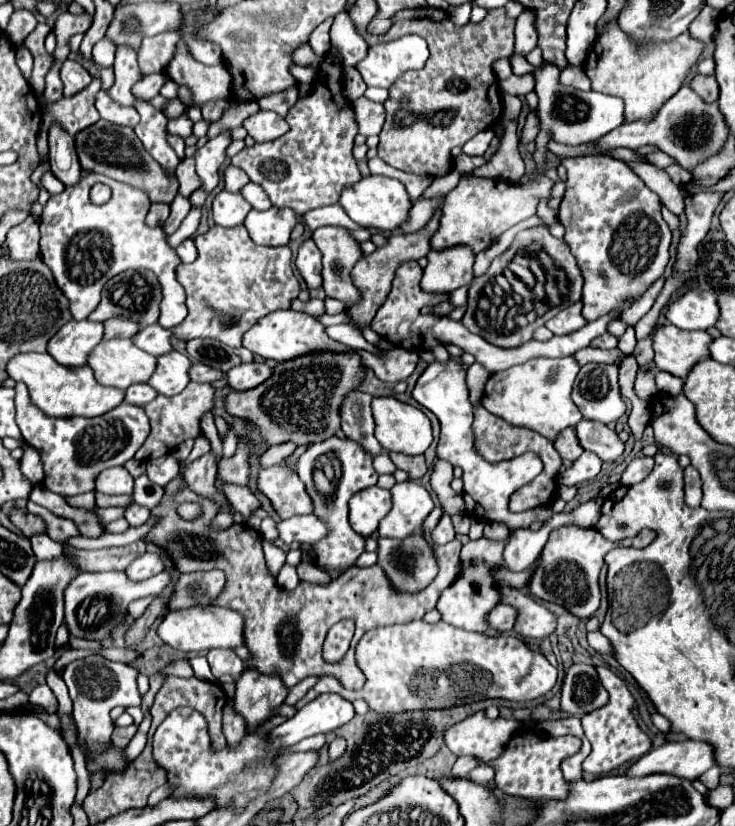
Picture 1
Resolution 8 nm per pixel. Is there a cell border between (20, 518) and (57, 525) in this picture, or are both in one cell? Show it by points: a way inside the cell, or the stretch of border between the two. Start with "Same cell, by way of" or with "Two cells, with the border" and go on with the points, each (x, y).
Two cells, with the border (26, 509), (28, 509), (30, 512), (33, 512), (35, 515), (41, 516), (45, 520), (47, 533)

